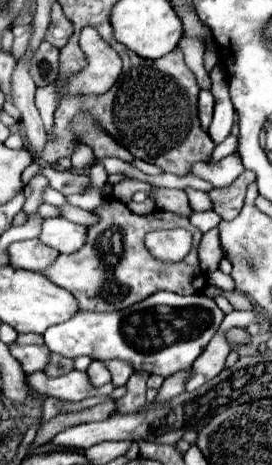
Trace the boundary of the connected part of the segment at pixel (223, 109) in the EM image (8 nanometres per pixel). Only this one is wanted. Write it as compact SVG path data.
M217 64L211 70L211 82L213 82L213 96L215 96L215 116L209 126L209 136L215 144L223 142L227 134L231 132L233 120L235 120L235 108L229 100L229 88L227 88L227 72L223 70L221 64Z

